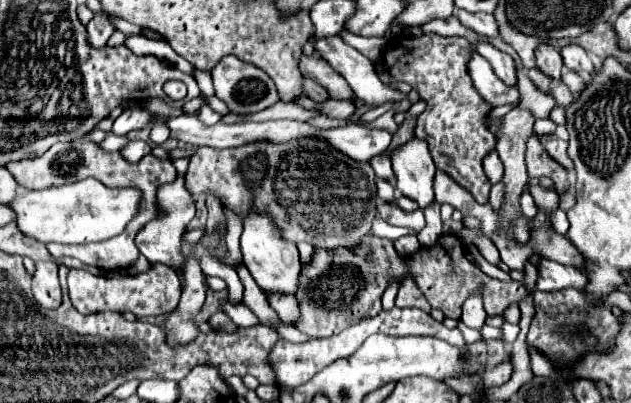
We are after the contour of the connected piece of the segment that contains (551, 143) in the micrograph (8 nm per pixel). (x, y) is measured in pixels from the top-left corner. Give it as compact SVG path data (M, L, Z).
M547 135L547 137L541 137L541 143L543 143L545 151L547 151L559 165L563 165L567 171L573 169L573 163L571 163L571 159L569 159L569 155L567 155L567 143L565 143L565 141L557 139L555 135Z

